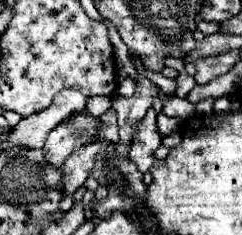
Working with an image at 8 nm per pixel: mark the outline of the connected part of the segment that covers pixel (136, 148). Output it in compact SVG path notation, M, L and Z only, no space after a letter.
M155 110L147 112L147 116L143 118L143 124L137 124L133 130L129 158L137 164L137 168L141 172L147 172L151 168L151 164L155 162L155 158L151 154L153 154L153 150L157 150L161 146L161 134L157 132L155 118L157 118Z

